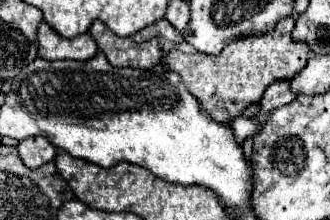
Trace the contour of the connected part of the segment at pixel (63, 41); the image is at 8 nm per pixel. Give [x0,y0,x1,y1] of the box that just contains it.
[39,21,97,61]

